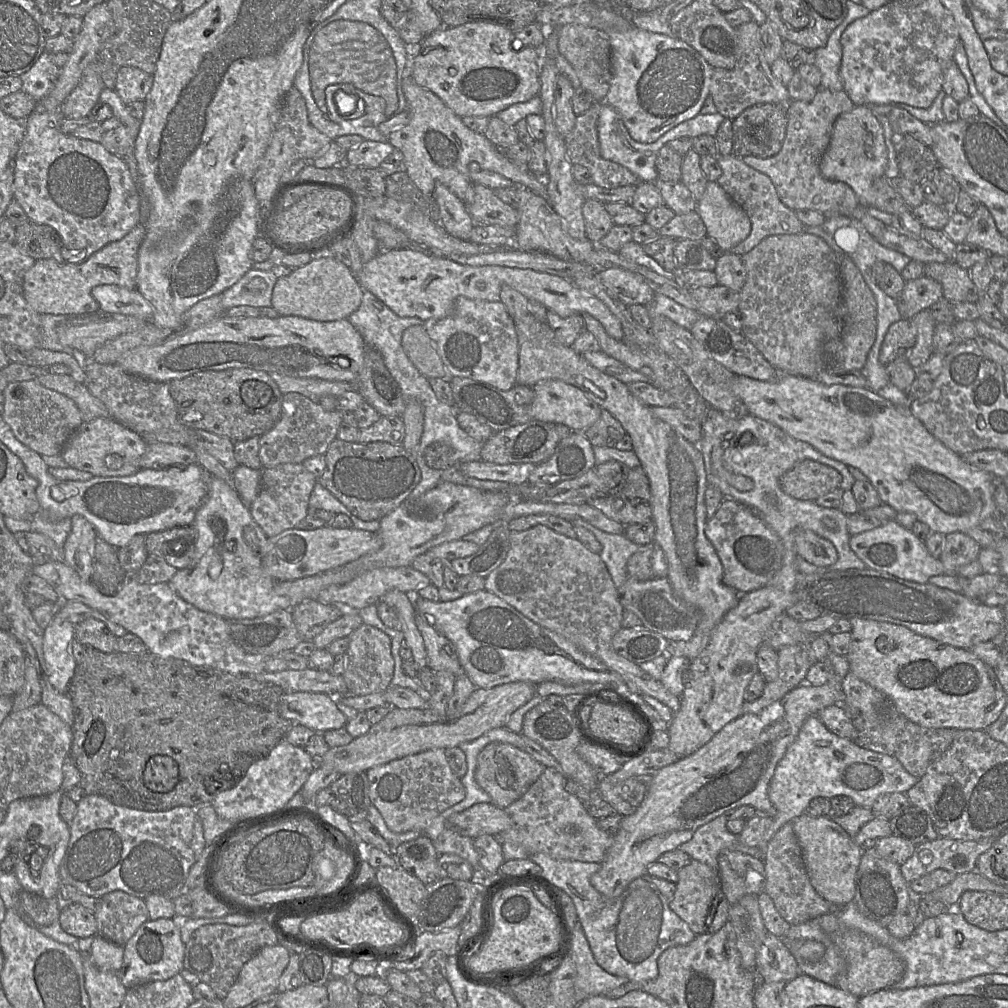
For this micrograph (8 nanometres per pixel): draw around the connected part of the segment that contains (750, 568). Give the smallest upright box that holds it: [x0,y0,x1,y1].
[705,498,784,594]

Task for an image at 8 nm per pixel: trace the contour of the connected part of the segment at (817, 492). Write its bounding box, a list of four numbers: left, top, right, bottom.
[779,459,841,501]

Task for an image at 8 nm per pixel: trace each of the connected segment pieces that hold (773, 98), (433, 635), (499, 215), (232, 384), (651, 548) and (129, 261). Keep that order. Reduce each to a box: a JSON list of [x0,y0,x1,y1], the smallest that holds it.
[[710,21,792,120],[416,611,462,676],[466,184,519,228],[168,368,283,442],[627,542,668,581],[23,222,145,316]]

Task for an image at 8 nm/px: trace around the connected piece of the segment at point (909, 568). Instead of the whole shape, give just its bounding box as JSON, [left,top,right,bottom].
[849,520,983,584]

